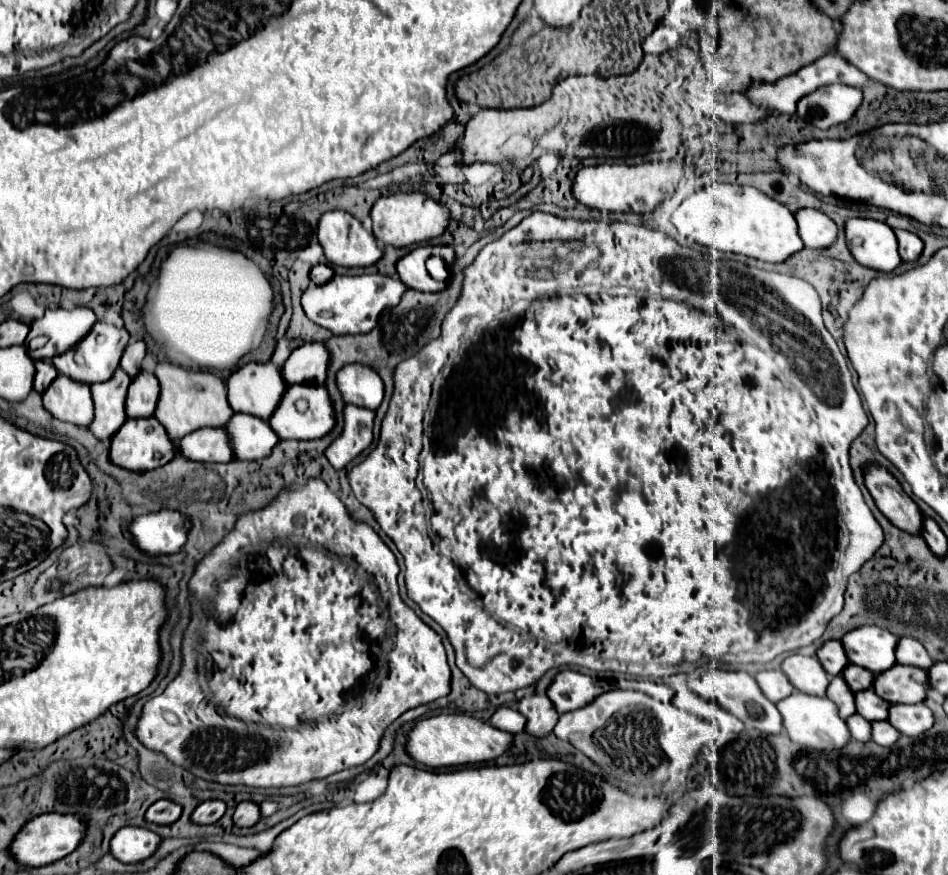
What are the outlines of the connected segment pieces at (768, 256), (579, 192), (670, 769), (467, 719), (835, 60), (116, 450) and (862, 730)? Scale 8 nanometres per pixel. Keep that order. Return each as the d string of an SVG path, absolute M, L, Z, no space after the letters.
M712 183L684 201L674 211L672 223L678 233L690 241L760 261L778 263L804 247L796 229L794 215L782 203L770 199L750 185Z
M654 161L642 165L594 165L578 171L574 179L574 197L578 203L596 207L602 211L634 211L634 213L650 213L662 199L670 197L680 183L680 179L690 171L694 171L688 163L678 161Z
M608 691L596 697L588 707L562 713L554 735L562 741L568 741L580 753L584 753L594 765L598 765L610 779L626 785L662 785L674 773L688 771L700 753L700 749L712 739L712 725L696 715L690 715L670 703L662 703L640 691Z
M464 713L452 715L436 715L430 719L422 719L416 727L408 733L408 755L432 769L438 767L456 767L456 765L472 765L472 763L486 763L500 757L510 745L514 737L512 733L494 729L492 725L474 719Z
M824 55L820 59L816 59L812 65L802 67L800 71L786 75L784 79L778 79L776 83L760 83L760 81L752 81L742 95L746 95L748 99L752 99L752 103L756 103L758 107L772 107L772 111L780 111L780 113L788 113L794 115L796 111L796 101L812 91L816 91L822 85L828 83L844 83L844 85L852 85L852 87L862 87L868 81L868 77L858 71L854 65L850 65L846 59L842 59L840 55Z
M154 417L128 419L116 431L116 435L112 435L112 439L110 439L110 459L112 459L112 463L116 463L118 467L124 467L124 469L132 469L132 471L156 469L156 467L168 463L174 453L176 453L176 447L170 443L164 427Z
M854 713L846 719L846 723L848 723L852 739L856 739L856 741L868 741L870 739L870 723L864 717Z

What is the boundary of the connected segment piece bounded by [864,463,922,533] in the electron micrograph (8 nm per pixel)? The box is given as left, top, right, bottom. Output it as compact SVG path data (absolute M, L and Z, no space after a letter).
M866 463L864 481L878 509L898 527L908 533L922 529L922 513L918 505L904 493L898 479L878 463Z

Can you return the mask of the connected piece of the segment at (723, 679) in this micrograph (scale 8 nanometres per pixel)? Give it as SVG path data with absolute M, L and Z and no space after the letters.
M708 669L702 677L688 681L688 687L702 699L714 701L728 713L736 715L746 727L756 727L758 731L764 731L764 733L780 733L782 731L782 717L780 717L776 705L764 697L764 693L760 691L754 677L744 671Z

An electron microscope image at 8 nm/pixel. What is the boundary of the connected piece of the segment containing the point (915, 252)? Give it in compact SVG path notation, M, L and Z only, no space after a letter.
M894 229L894 235L898 239L898 249L900 249L902 261L916 261L922 253L922 247L924 247L920 237L912 231L906 231L906 229Z

